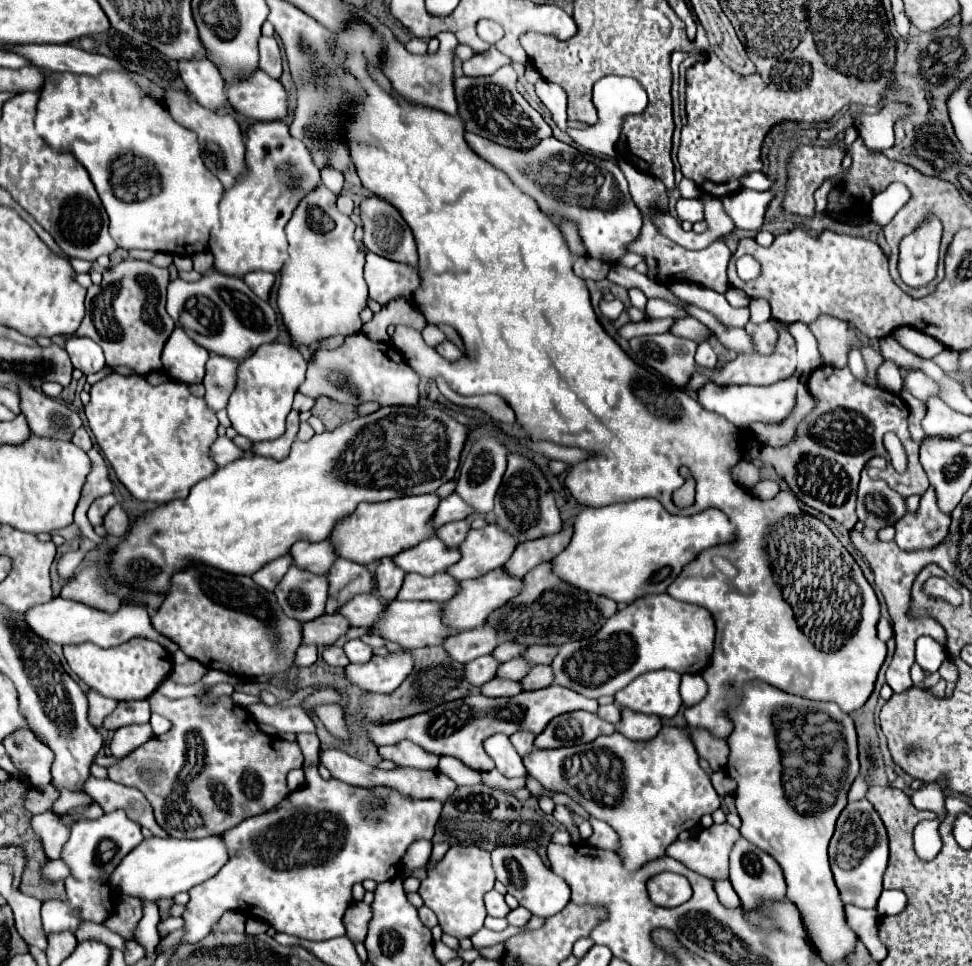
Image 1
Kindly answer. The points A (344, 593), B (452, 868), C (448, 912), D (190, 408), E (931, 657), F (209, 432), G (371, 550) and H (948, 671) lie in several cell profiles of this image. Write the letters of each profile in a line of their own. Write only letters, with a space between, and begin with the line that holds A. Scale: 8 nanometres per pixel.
A
B C
D F
E
G
H

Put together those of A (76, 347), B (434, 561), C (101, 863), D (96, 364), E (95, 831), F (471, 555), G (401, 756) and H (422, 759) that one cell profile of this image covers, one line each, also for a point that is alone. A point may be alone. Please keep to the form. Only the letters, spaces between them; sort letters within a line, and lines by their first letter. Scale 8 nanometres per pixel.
A D
B
C E
F
G H

